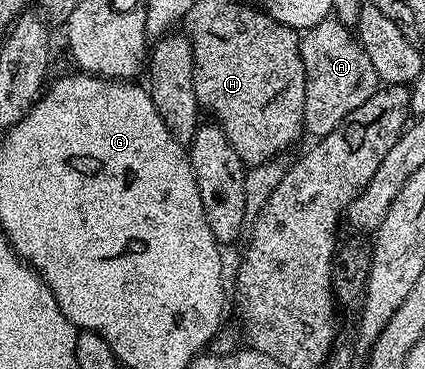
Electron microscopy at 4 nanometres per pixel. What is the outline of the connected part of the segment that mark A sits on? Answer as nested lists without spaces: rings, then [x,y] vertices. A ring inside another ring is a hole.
[[[336,18],[319,22],[301,36],[301,57],[305,71],[304,131],[308,135],[310,132],[313,138],[331,134],[331,130],[349,119],[378,90],[379,81],[371,58],[367,58],[351,28]]]

